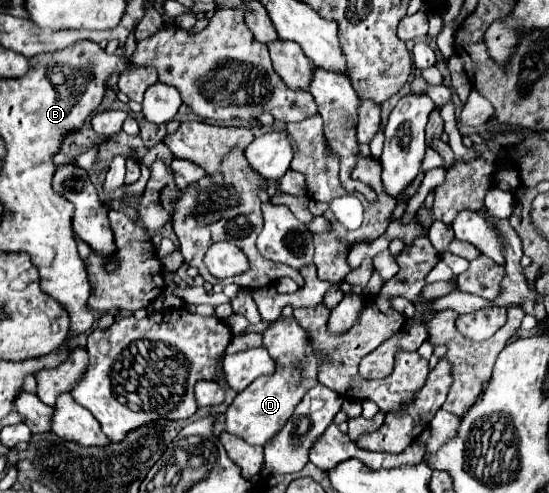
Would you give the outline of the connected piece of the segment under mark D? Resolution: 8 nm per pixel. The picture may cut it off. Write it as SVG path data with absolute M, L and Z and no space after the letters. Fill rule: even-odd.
M279 317L269 323L263 331L263 347L277 363L275 373L255 379L245 391L237 393L227 411L227 431L241 437L249 445L265 445L265 441L269 441L277 429L285 425L303 395L319 383L317 369L327 361L325 357L317 357L309 331L303 329L293 317Z

